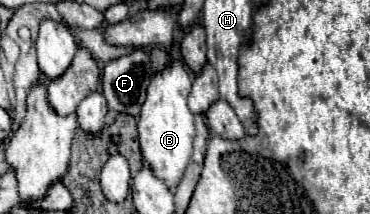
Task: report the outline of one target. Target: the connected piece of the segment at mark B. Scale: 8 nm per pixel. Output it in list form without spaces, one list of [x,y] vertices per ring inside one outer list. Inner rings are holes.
[[[171,60],[161,72],[153,74],[151,84],[147,88],[147,98],[137,118],[139,144],[141,144],[143,158],[153,168],[155,176],[165,180],[165,184],[171,190],[181,180],[193,152],[195,122],[193,122],[193,112],[187,106],[189,90],[191,90],[191,72],[181,60]]]

